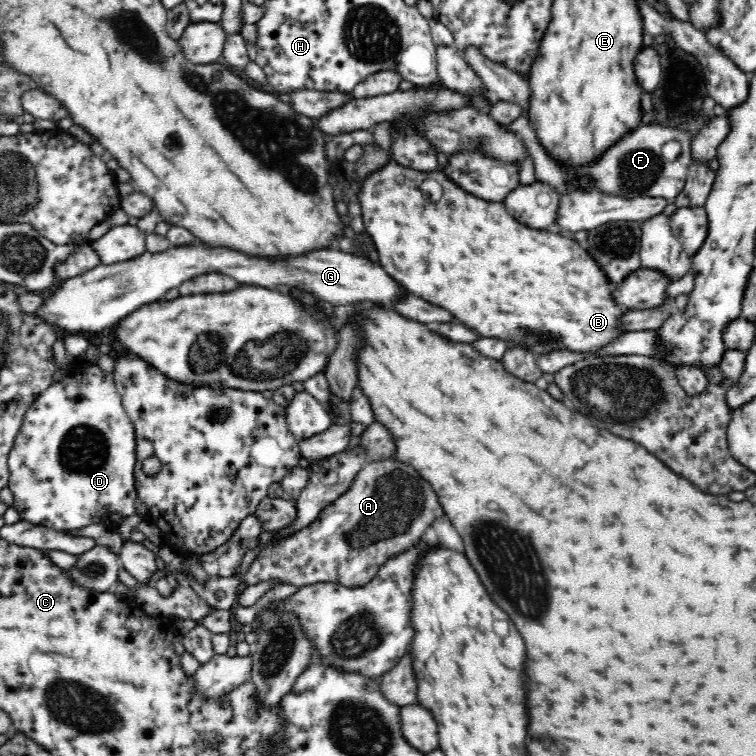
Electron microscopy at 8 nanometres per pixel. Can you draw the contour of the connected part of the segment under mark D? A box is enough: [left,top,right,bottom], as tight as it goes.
[7,363,138,532]

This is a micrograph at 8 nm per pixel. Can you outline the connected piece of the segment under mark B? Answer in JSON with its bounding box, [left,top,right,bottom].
[358,162,629,355]

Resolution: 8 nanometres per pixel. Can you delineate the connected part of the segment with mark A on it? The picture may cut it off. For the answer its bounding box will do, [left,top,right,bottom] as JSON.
[242,459,445,587]

